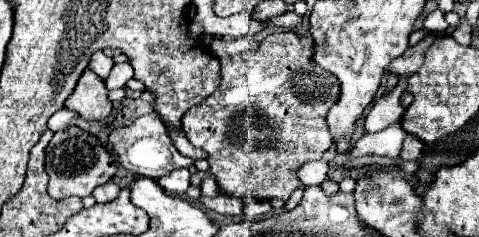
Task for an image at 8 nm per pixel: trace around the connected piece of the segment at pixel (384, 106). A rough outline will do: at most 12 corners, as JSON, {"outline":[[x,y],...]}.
{"outline":[[409,77],[373,102],[365,118],[367,132],[379,132],[401,120],[400,98]]}

